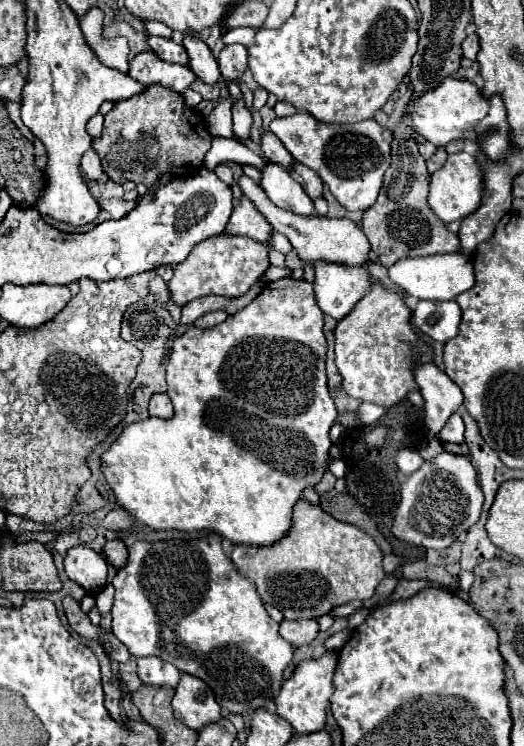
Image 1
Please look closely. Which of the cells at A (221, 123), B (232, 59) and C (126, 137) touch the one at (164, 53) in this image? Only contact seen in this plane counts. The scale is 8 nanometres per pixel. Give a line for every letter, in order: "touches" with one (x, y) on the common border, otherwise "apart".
A: apart
B: apart
C: apart

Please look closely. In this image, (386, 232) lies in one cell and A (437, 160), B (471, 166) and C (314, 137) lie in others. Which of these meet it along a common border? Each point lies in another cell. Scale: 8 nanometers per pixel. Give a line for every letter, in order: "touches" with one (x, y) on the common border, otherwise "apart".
A: touches (426, 167)
B: touches (430, 206)
C: touches (383, 175)

